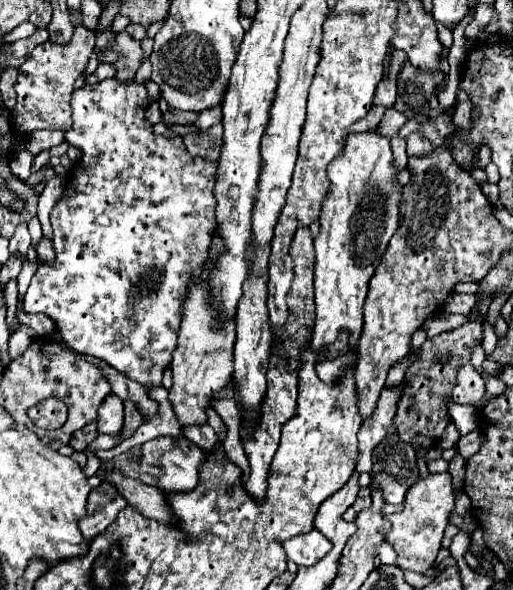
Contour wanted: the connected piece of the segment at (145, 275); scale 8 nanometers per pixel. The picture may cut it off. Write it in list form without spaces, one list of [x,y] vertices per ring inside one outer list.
[[[114,77],[112,79],[104,79],[98,85],[84,85],[82,89],[74,91],[72,95],[72,127],[66,131],[66,141],[72,147],[78,147],[82,151],[82,159],[78,161],[78,167],[72,167],[68,177],[66,177],[66,185],[64,185],[64,195],[62,199],[56,203],[56,207],[50,213],[50,221],[52,221],[52,229],[54,229],[54,263],[42,263],[36,271],[36,275],[32,277],[32,283],[26,291],[24,297],[24,311],[26,313],[44,313],[48,315],[60,335],[64,337],[66,345],[78,353],[84,355],[92,355],[96,359],[106,361],[108,365],[112,365],[114,369],[118,369],[120,373],[124,373],[126,377],[138,381],[144,387],[156,387],[162,381],[162,373],[164,369],[170,365],[172,359],[172,351],[178,345],[178,327],[180,327],[180,319],[182,319],[182,305],[184,305],[184,295],[188,291],[188,283],[192,281],[192,275],[200,275],[202,265],[206,263],[206,255],[208,255],[208,245],[212,239],[212,229],[216,227],[216,199],[214,199],[214,183],[216,183],[216,175],[218,175],[218,161],[206,161],[206,159],[198,159],[192,157],[182,139],[180,137],[158,137],[152,133],[152,125],[144,119],[144,111],[148,105],[148,93],[144,85],[138,83],[118,83]]]

